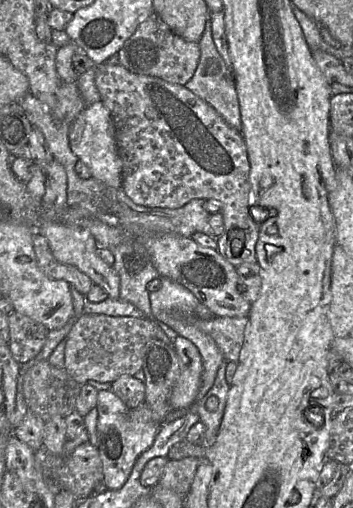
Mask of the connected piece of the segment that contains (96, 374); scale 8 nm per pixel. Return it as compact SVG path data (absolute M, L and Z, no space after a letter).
M82 313L65 338L63 368L81 385L90 380L112 383L122 375L134 376L142 369L147 343L154 339L171 343L163 330L148 318Z

